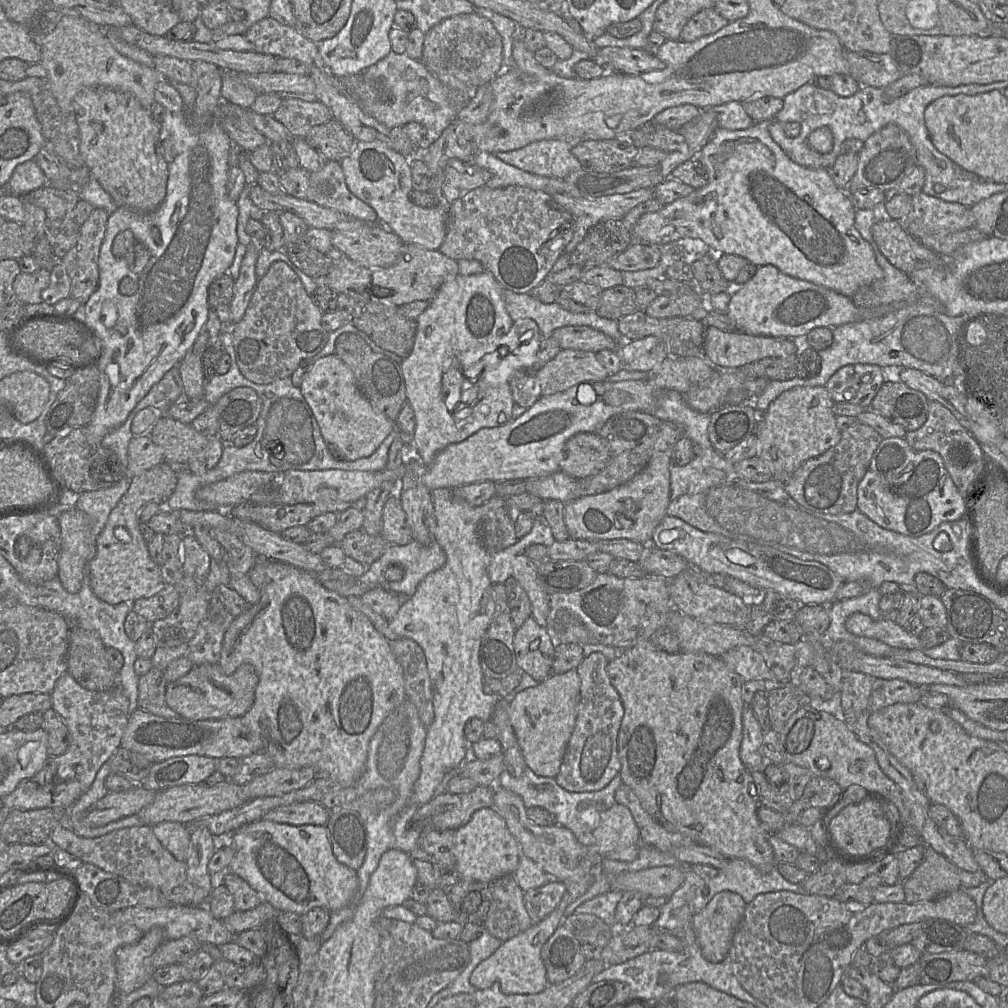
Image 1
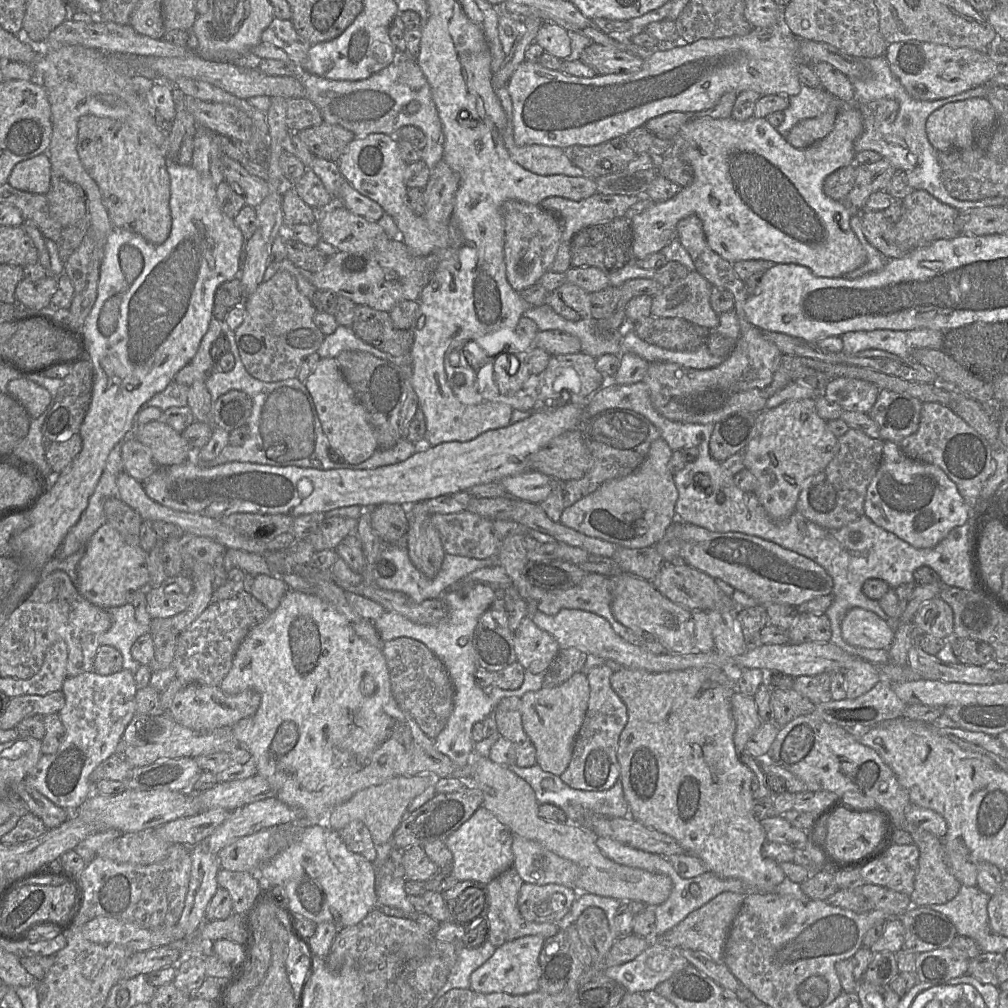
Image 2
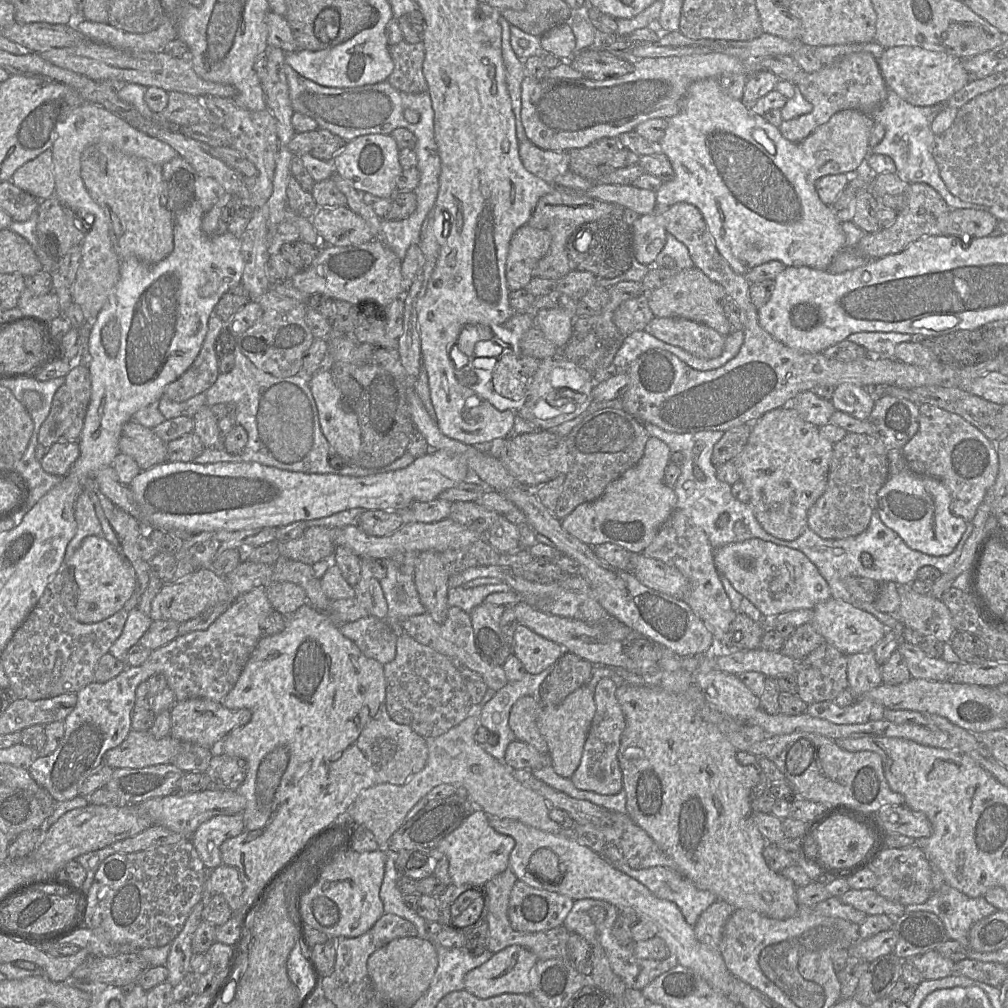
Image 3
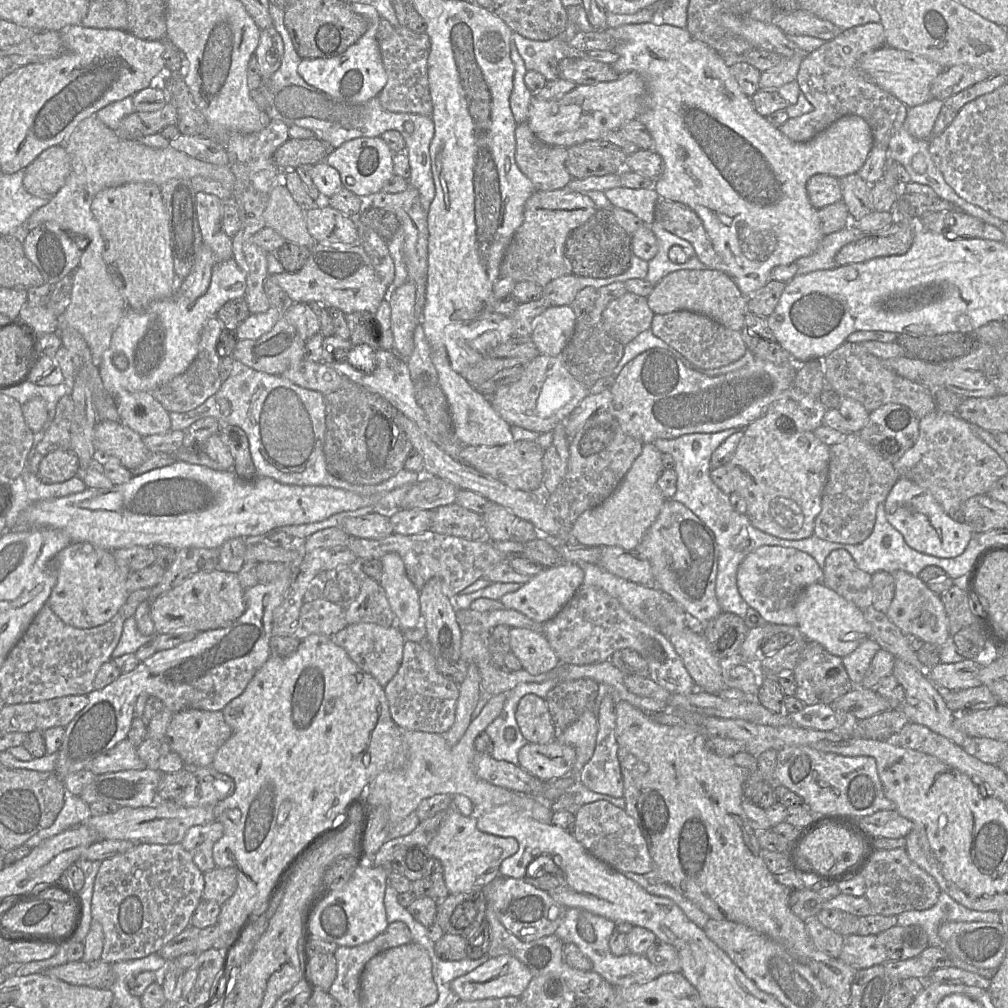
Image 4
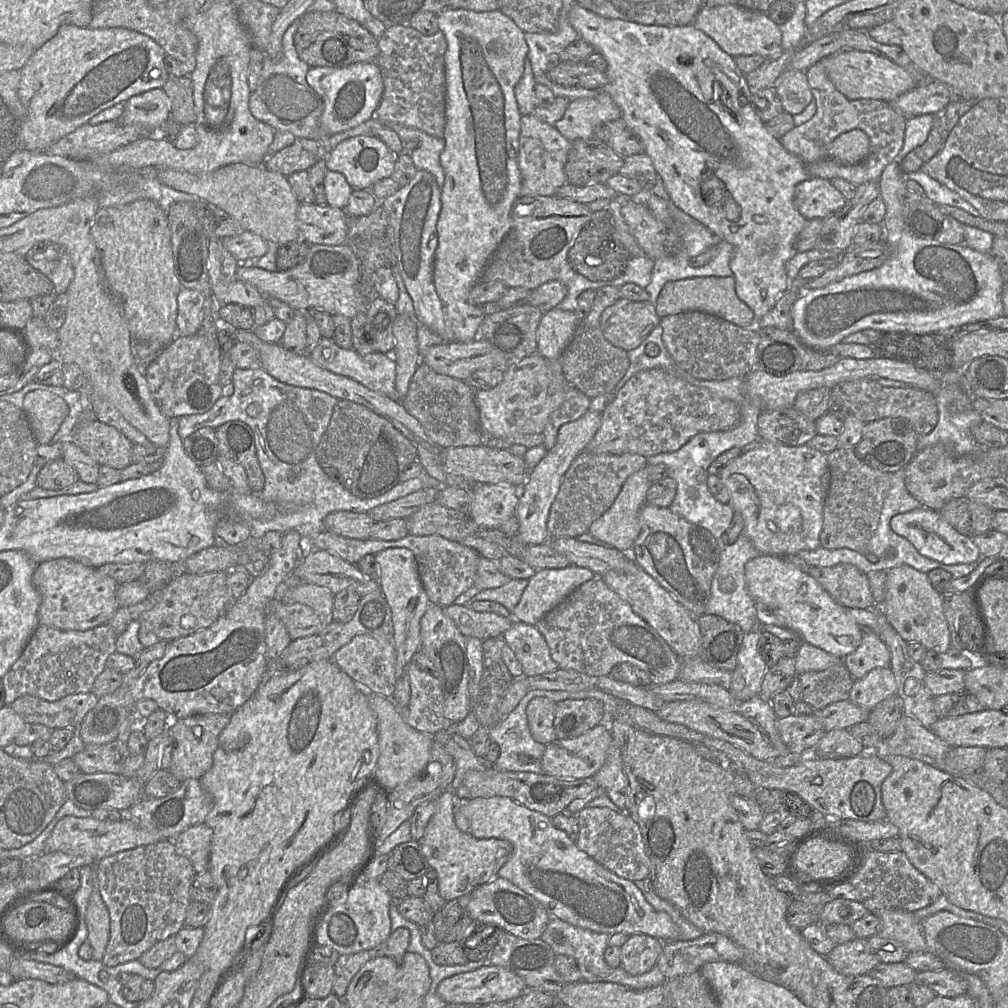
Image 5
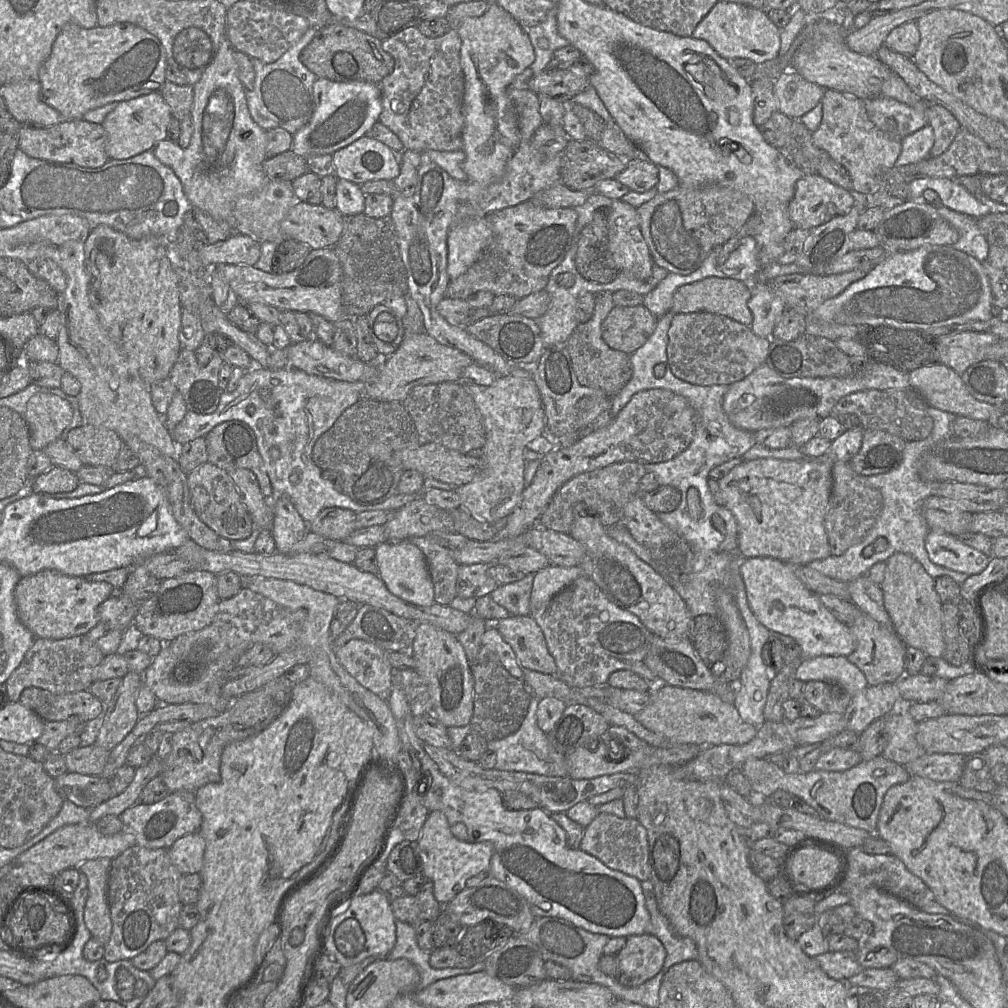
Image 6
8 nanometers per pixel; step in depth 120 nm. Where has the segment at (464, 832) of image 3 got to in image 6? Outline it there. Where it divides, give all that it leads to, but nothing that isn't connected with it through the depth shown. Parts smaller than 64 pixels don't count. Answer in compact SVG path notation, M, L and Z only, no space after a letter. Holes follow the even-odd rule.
M431 811L420 832L418 839L419 853L423 864L423 876L434 883L435 899L443 906L452 901L457 894L467 888L477 886L490 875L490 863L494 846L490 841L470 843L458 840L451 832L451 826L444 813Z

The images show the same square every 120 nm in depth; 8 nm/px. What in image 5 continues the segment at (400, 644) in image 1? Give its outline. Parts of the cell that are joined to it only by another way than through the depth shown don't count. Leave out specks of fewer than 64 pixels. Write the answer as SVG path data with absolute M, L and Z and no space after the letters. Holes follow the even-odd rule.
M415 663L408 666L410 700L405 708L396 706L404 721L412 728L434 736L450 724L444 716L444 696L439 681Z

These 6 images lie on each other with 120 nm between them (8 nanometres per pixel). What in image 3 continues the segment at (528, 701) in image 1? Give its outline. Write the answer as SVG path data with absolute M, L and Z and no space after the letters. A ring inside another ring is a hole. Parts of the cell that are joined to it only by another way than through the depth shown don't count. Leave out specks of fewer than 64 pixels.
M583 685L569 694L557 706L543 706L537 720L540 733L548 745L548 753L555 772L565 778L571 778L578 768L592 720L596 712L593 692Z

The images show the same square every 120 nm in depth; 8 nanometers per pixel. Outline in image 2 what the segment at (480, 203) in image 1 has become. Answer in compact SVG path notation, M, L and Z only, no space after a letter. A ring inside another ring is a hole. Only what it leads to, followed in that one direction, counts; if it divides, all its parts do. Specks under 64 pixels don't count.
M506 200L501 207L504 221L504 261L506 277L516 292L536 284L555 260L562 236L562 226L540 205Z

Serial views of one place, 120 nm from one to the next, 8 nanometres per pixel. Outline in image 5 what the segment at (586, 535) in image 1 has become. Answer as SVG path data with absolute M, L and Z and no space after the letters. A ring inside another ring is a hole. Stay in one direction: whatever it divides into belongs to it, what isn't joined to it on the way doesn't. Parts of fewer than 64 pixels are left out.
M647 467L631 474L623 484L621 491L612 506L588 529L588 534L598 542L611 546L619 551L630 553L638 537L641 525L639 511L646 504L646 493L651 486L648 480Z

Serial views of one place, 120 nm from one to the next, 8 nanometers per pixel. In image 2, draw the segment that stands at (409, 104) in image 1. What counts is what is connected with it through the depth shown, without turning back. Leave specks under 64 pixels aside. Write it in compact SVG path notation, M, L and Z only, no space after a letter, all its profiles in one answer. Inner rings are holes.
M397 58L369 78L357 81L329 80L302 71L296 77L305 88L305 98L319 109L324 122L340 125L351 131L356 138L374 133L396 136L402 127L415 126L426 136L426 146L420 152L420 157L429 170L443 159L442 123L432 98L431 87L415 58ZM411 101L419 104L414 114L405 111Z

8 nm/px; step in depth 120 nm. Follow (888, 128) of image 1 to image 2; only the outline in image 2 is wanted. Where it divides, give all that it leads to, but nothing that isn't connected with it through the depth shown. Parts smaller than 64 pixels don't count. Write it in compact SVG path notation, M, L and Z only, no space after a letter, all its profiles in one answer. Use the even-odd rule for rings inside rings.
M885 158L871 164L857 165L853 188L842 201L843 205L852 216L860 214L869 196L877 191L885 191L897 173Z

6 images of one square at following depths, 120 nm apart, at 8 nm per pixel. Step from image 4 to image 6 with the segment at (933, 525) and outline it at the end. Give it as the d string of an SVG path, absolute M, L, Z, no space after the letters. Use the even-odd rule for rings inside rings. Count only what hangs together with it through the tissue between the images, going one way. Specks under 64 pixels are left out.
M929 530L925 548L934 564L969 576L982 572L990 560L989 556L944 531Z

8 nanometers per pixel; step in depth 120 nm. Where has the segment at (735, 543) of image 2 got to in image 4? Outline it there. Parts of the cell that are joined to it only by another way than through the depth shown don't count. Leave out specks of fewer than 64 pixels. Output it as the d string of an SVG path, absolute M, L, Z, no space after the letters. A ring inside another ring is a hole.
M763 545L742 560L737 570L737 588L741 597L749 607L755 609L768 623L777 625L797 626L794 603L797 595L811 584L823 584L824 574L815 559L795 548Z

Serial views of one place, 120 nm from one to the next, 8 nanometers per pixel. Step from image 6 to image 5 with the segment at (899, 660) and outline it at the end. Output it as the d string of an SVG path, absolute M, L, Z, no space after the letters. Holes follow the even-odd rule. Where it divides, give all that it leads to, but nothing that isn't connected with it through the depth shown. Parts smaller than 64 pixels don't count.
M864 633L857 649L843 659L843 663L857 680L878 667L890 666L890 651L885 642L875 633Z

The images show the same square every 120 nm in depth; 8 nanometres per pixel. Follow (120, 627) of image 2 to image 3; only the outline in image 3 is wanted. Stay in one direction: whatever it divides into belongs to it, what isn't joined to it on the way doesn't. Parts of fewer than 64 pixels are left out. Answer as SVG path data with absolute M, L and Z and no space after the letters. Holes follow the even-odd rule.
M137 607L132 609L128 614L121 635L112 644L108 653L126 665L128 650L139 642L151 623L150 617L143 614Z

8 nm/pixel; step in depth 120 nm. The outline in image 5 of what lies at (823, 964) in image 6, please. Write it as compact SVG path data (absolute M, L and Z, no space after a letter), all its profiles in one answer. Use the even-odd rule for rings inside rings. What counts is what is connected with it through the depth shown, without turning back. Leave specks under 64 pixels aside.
M857 937L836 945L825 957L838 973L851 977L867 974L879 963L877 956L870 951L867 939Z

